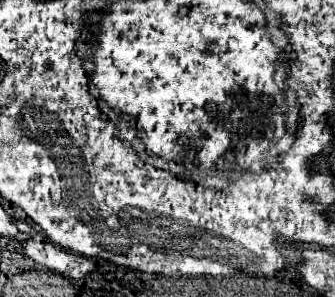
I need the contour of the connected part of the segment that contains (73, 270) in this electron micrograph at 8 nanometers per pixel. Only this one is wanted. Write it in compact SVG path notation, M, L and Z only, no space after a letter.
M28 227L28 231L32 233L32 239L26 243L24 249L26 249L26 255L30 259L34 259L36 263L40 263L68 279L82 279L96 271L98 265L92 259L58 247L56 243L48 241L42 231L34 231L32 227Z

